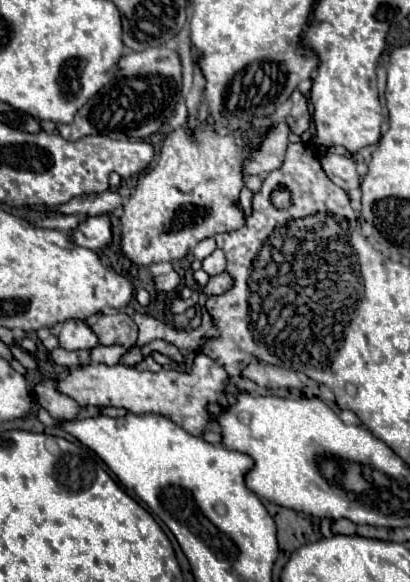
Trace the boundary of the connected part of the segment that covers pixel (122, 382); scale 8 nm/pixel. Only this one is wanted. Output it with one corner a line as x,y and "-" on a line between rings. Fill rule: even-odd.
198,352
192,372
174,372
174,370
160,370
160,372
140,372
136,368
128,368
124,364
106,366
106,364
88,364
88,368
74,368
66,376
58,378
56,392
70,396
80,406
116,406
126,408
132,414
158,414
170,418
174,424
182,426
186,432
200,436
204,424
210,422
210,414
206,410
208,402
226,402
224,394
224,380
228,374
222,366
218,366
212,358

